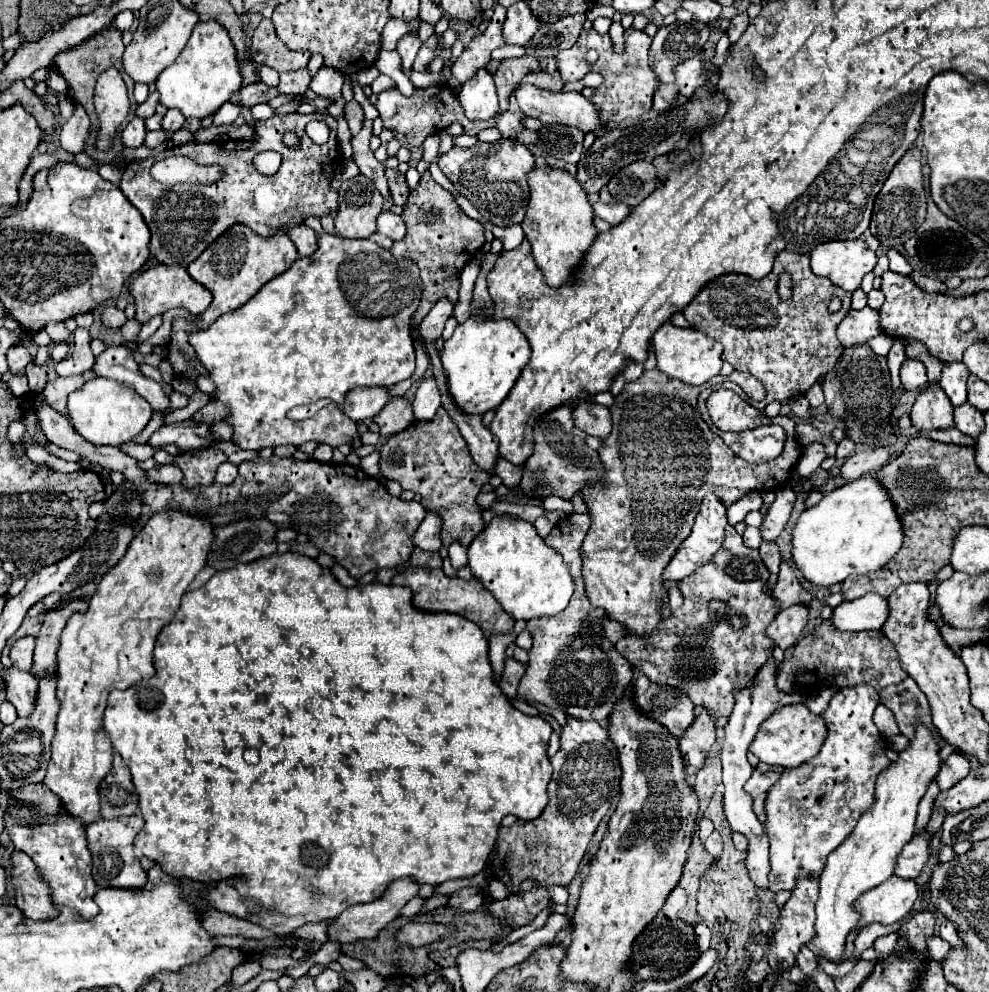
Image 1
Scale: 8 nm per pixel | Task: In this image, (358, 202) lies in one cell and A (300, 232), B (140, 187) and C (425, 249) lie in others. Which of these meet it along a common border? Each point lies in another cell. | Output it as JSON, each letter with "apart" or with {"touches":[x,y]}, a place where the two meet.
{"A":"apart","B":{"touches":[338,201]},"C":"apart"}

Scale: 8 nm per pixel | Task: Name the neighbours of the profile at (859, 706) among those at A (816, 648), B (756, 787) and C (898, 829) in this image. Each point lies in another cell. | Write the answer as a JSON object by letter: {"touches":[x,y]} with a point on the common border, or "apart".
{"A":{"touches":[860,683]},"B":{"touches":[763,807]},"C":{"touches":[858,819]}}

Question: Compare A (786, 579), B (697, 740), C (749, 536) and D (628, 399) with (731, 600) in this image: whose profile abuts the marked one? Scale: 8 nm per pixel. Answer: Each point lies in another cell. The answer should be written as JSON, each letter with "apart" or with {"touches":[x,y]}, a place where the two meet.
{"A":{"touches":[774,599]},"B":{"touches":[709,714]},"C":{"touches":[746,545]},"D":{"touches":[649,632]}}

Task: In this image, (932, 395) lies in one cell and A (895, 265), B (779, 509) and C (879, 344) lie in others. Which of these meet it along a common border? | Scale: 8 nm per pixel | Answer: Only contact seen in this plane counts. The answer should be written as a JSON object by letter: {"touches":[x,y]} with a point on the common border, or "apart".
{"A":"apart","B":"apart","C":"apart"}

